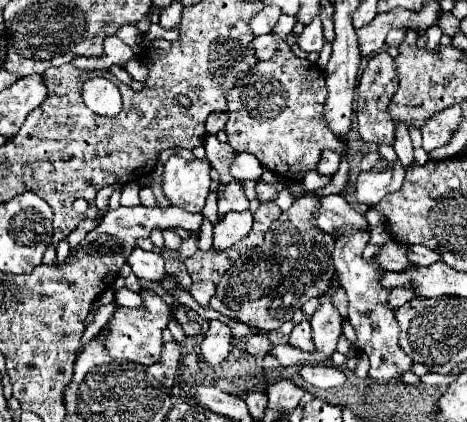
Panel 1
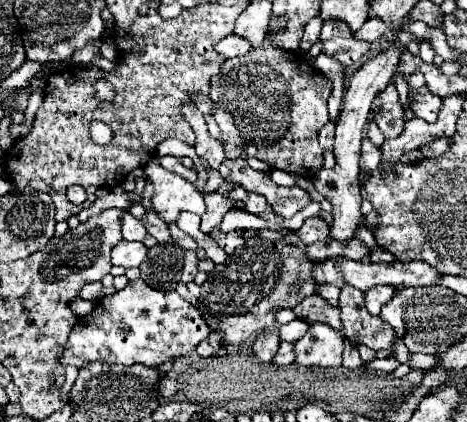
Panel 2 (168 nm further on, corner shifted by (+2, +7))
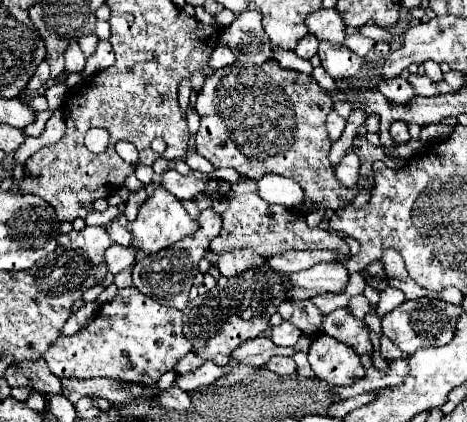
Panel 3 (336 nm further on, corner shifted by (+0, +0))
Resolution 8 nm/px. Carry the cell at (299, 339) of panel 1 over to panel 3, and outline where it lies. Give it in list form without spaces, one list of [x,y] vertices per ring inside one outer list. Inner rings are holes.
[[[283,321],[281,325],[277,325],[277,327],[271,329],[271,339],[273,339],[275,345],[293,347],[299,341],[299,337],[301,337],[301,331],[295,325],[287,323],[287,321]]]

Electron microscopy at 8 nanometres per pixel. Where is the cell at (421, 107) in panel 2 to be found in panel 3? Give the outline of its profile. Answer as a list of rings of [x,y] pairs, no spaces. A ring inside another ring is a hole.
[[[401,77],[389,79],[389,83],[379,83],[377,89],[387,97],[389,103],[395,105],[409,105],[417,97],[417,91],[411,87],[411,83]]]

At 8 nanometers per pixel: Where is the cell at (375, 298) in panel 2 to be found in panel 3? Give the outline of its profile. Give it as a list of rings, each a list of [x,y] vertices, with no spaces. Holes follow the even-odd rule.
[[[357,295],[357,297],[353,297],[347,309],[353,311],[353,315],[357,315],[359,319],[365,319],[365,315],[375,313],[375,305],[371,305],[371,303],[367,301],[365,295]]]

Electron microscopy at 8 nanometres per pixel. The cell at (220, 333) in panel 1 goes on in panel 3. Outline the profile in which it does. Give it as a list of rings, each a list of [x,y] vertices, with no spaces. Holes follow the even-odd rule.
[[[189,353],[189,355],[185,355],[185,357],[181,359],[181,363],[177,363],[177,373],[195,371],[195,369],[199,369],[203,363],[205,363],[205,359],[201,359],[201,357],[195,355],[195,353]]]

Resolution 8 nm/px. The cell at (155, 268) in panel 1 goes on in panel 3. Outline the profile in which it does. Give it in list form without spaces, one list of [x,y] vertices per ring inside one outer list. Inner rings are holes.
[[[111,245],[109,251],[105,251],[105,261],[109,267],[109,273],[117,275],[125,269],[133,269],[135,265],[135,249],[133,247],[121,247],[121,245]]]

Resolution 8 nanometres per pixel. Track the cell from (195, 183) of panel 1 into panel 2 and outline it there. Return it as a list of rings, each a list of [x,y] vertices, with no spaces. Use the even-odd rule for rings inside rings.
[[[153,158],[147,164],[145,176],[153,182],[155,188],[151,198],[153,210],[165,224],[175,222],[181,212],[193,212],[193,214],[205,212],[203,196],[193,188],[193,184],[165,170],[157,158]]]

